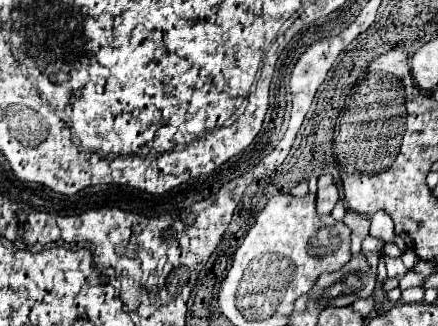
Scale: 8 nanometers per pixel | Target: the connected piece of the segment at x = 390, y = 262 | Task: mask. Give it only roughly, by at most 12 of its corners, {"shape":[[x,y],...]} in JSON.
{"shape":[[385,257],[388,278],[401,280],[407,269],[401,259]]}

